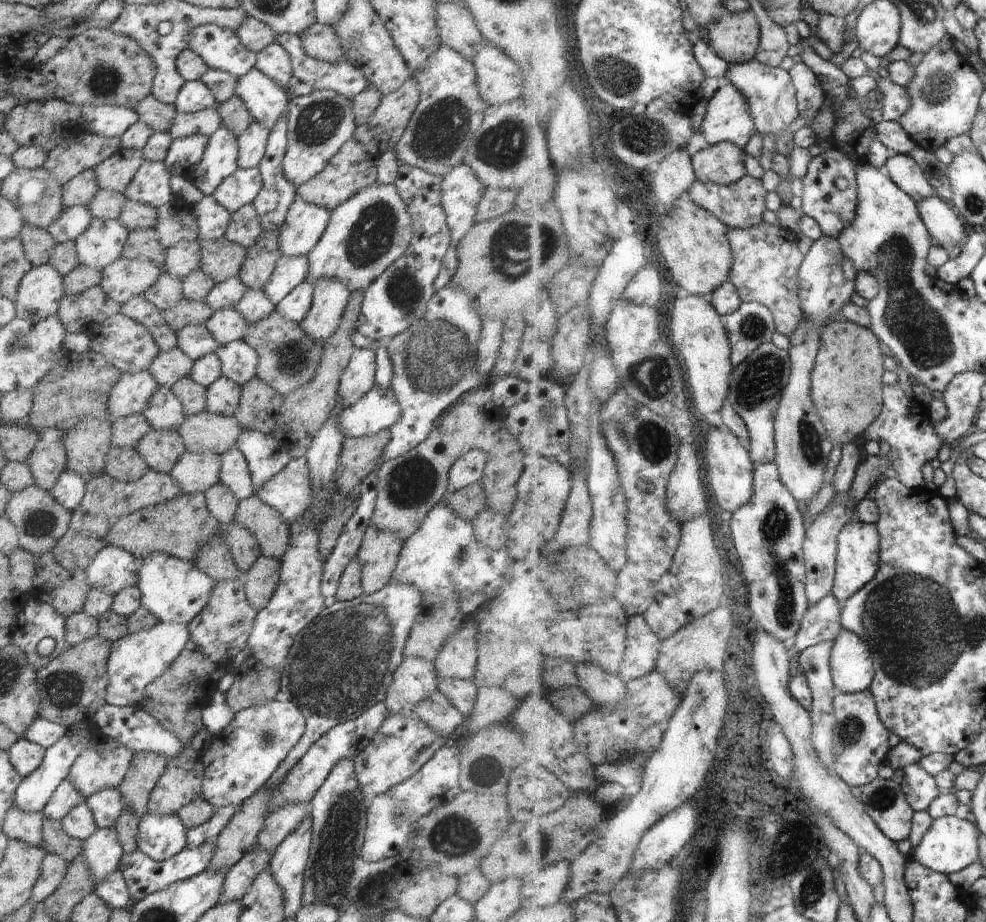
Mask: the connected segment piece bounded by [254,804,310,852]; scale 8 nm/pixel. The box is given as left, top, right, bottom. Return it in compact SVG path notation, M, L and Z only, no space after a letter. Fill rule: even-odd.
M286 804L267 815L262 830L256 836L255 848L273 852L283 839L298 828L298 824L310 813L309 804Z

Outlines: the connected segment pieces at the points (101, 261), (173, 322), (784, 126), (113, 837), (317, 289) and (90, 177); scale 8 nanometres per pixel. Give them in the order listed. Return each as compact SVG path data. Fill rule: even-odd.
M93 217L86 232L82 232L75 240L80 265L104 270L121 257L128 231L119 220Z
M182 298L178 304L174 304L172 308L161 311L161 313L168 326L177 333L184 326L204 325L214 311L205 301L191 301Z
M756 58L747 63L731 64L727 81L736 84L748 97L748 102L752 105L752 114L755 116L756 130L762 135L766 134L766 136L768 136L768 134L772 134L772 136L776 136L776 151L789 159L797 147L796 140L794 140L794 133L790 132L790 126L796 122L797 117L801 117L798 92L791 72L784 70L782 67L762 64L762 62Z
M97 828L92 836L84 840L81 856L88 864L94 885L118 870L123 854L115 828Z
M320 278L312 286L313 303L299 325L308 338L324 345L332 333L336 332L351 292L336 278Z
M85 170L66 184L63 184L62 204L65 207L80 205L86 207L99 189L95 170Z

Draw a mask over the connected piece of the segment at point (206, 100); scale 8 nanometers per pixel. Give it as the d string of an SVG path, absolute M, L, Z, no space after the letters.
M185 81L176 99L177 112L194 113L216 108L212 91L201 81Z

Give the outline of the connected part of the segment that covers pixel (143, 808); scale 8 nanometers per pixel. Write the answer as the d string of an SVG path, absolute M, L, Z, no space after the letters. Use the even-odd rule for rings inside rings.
M134 752L130 768L117 789L122 795L125 806L128 806L138 819L148 813L150 792L162 776L167 763L164 756L152 752Z

